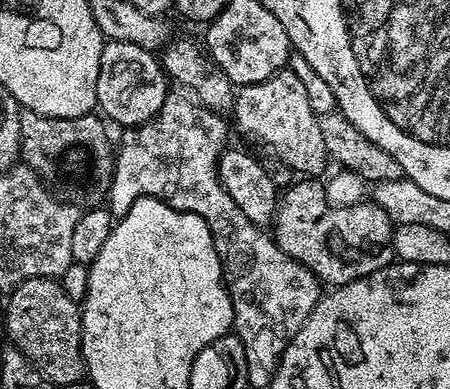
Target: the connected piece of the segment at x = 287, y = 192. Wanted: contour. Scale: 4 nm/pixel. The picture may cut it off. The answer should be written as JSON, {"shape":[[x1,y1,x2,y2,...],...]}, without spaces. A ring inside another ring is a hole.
{"shape":[[301,178,280,193,271,223,271,235,287,255,311,269,318,280,336,286,369,276,394,263,394,227,389,215,378,204,362,202,349,207,334,207,325,196,325,184,320,179]]}

